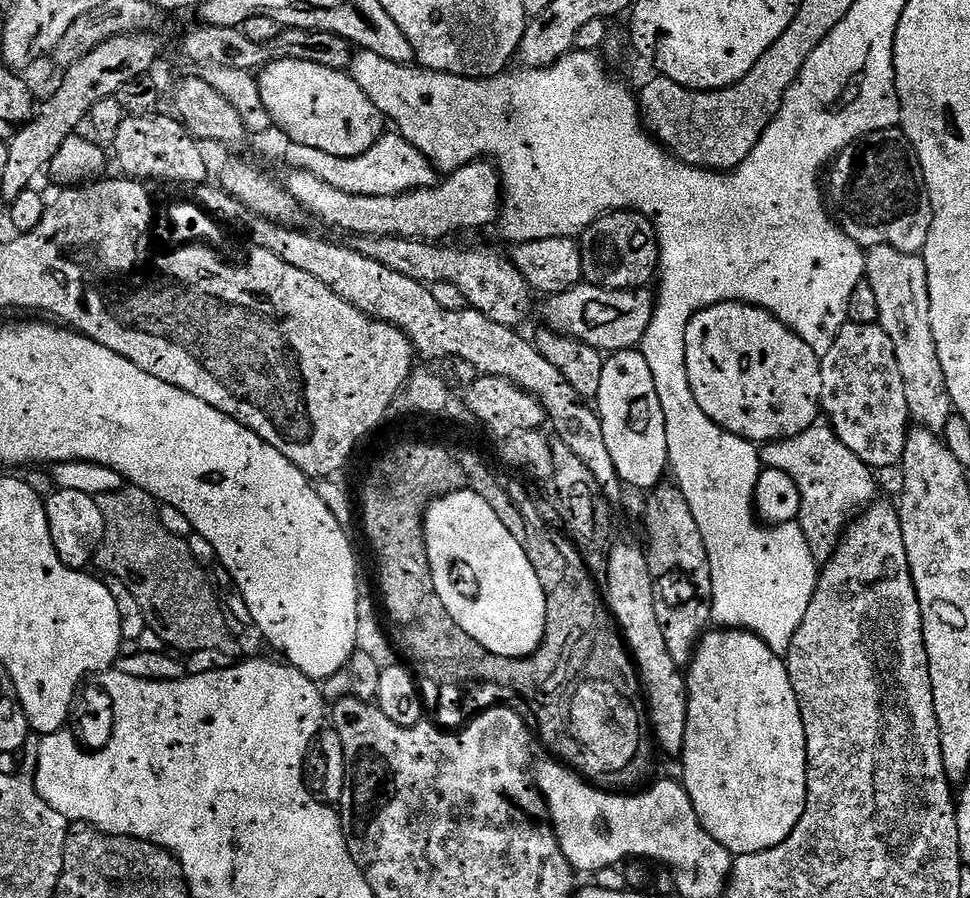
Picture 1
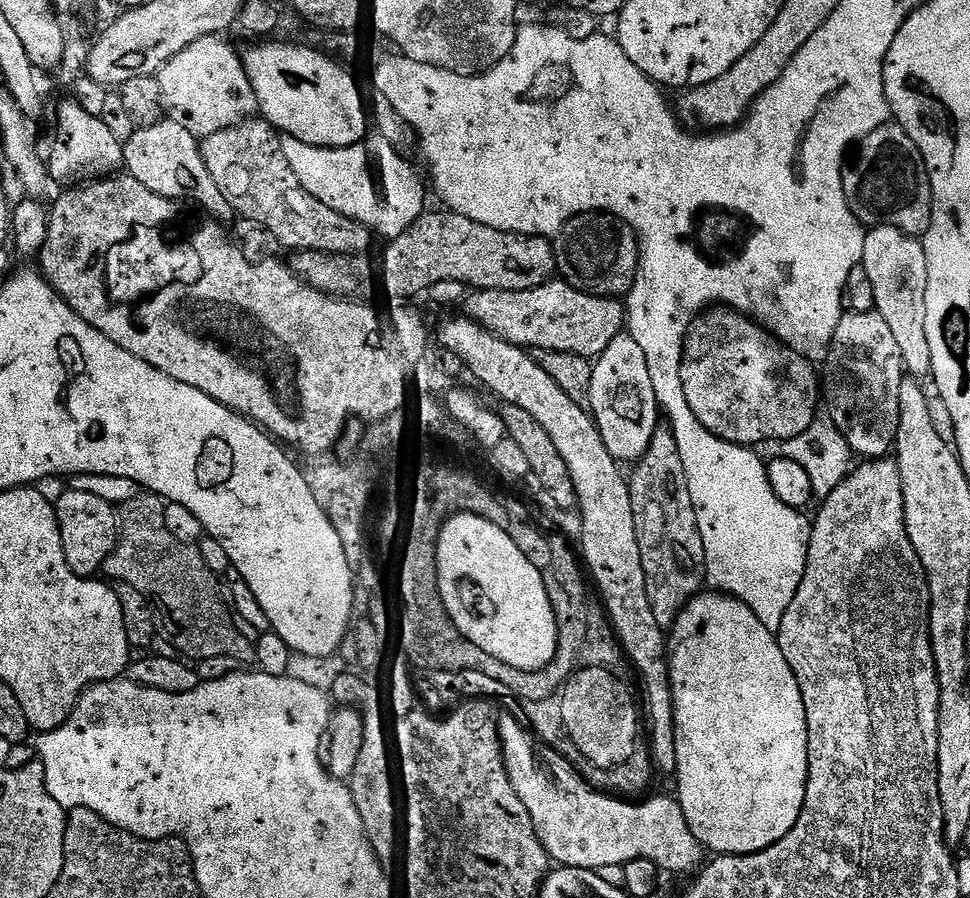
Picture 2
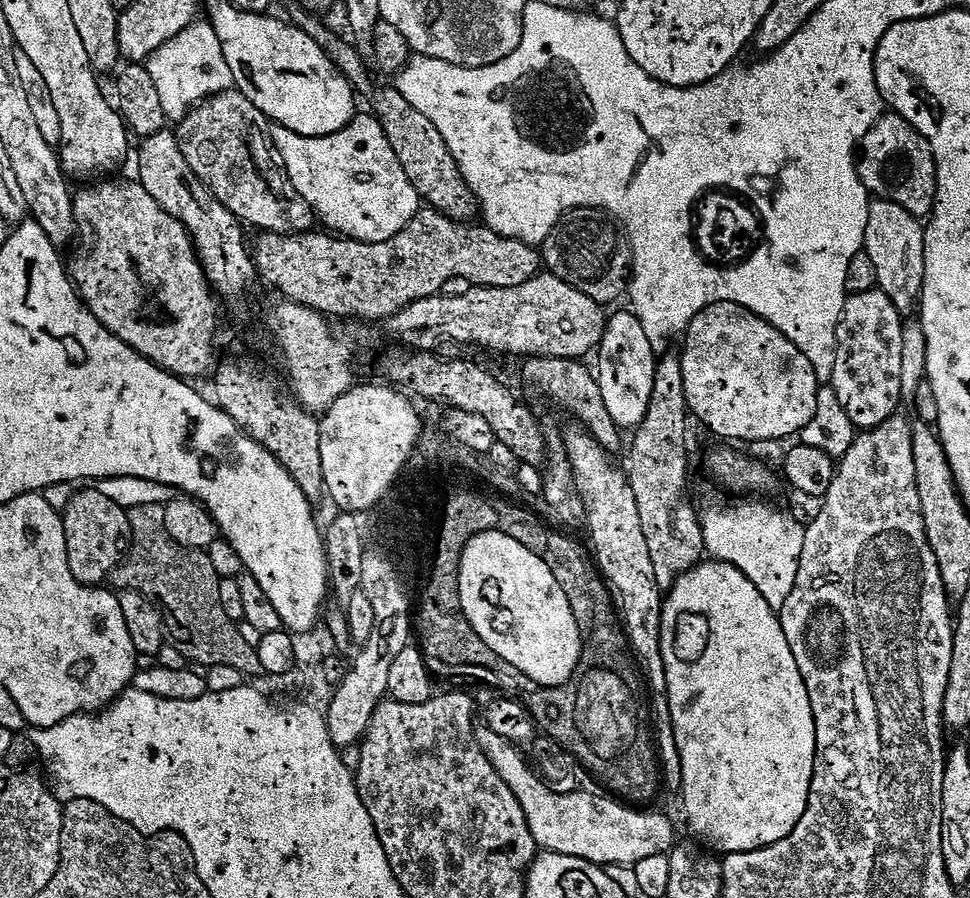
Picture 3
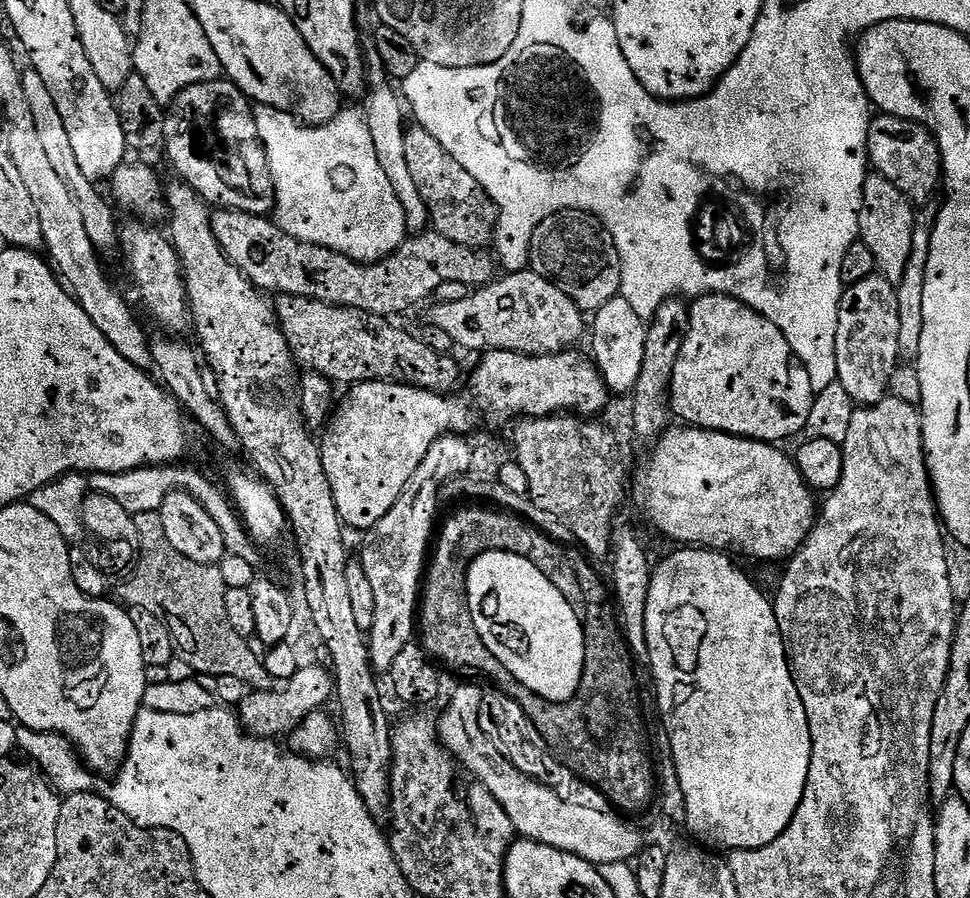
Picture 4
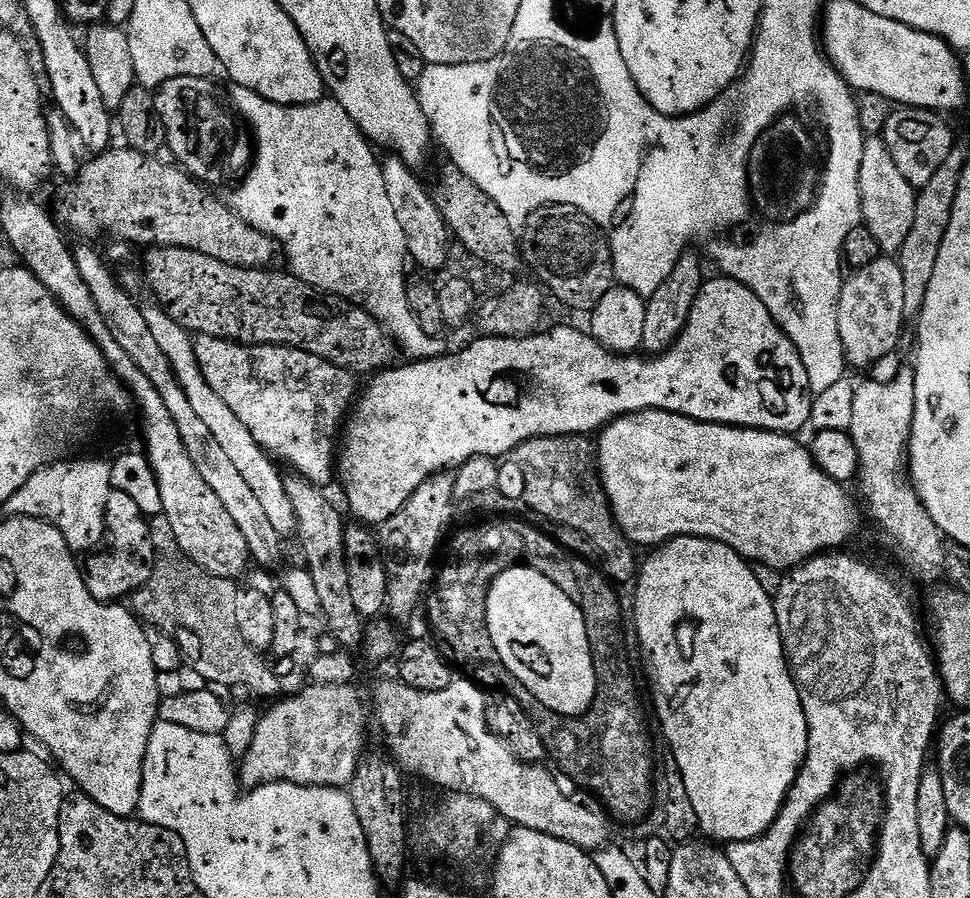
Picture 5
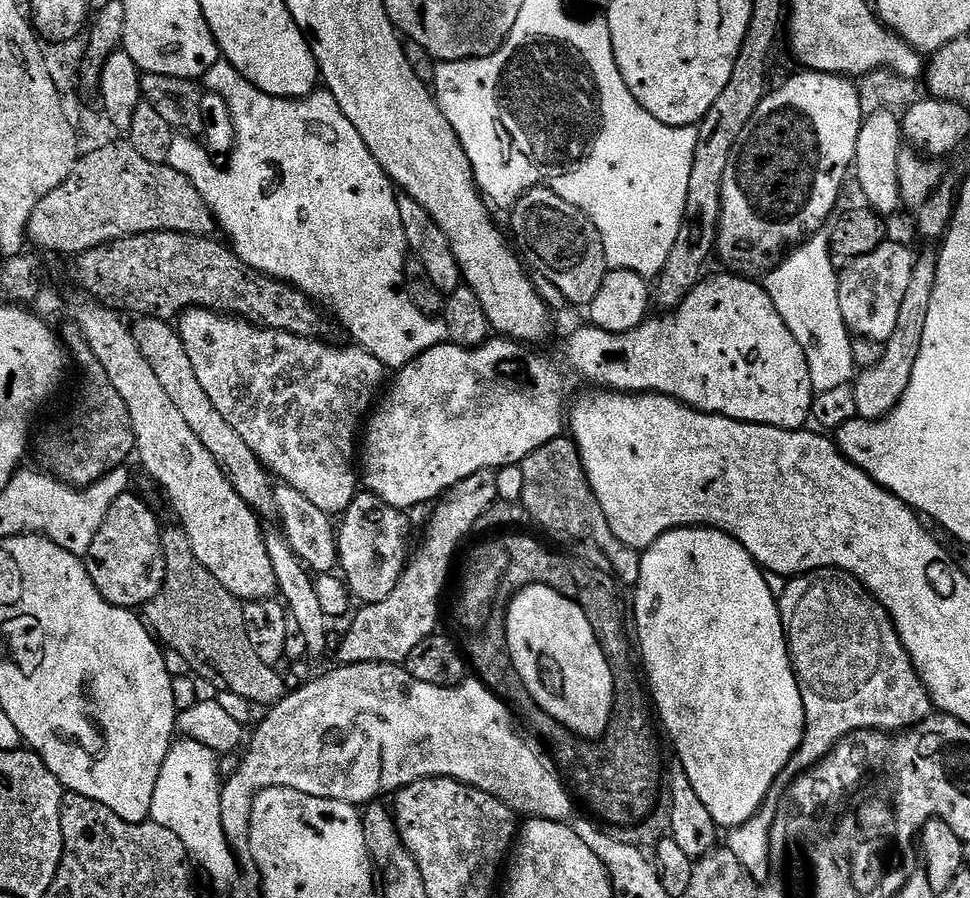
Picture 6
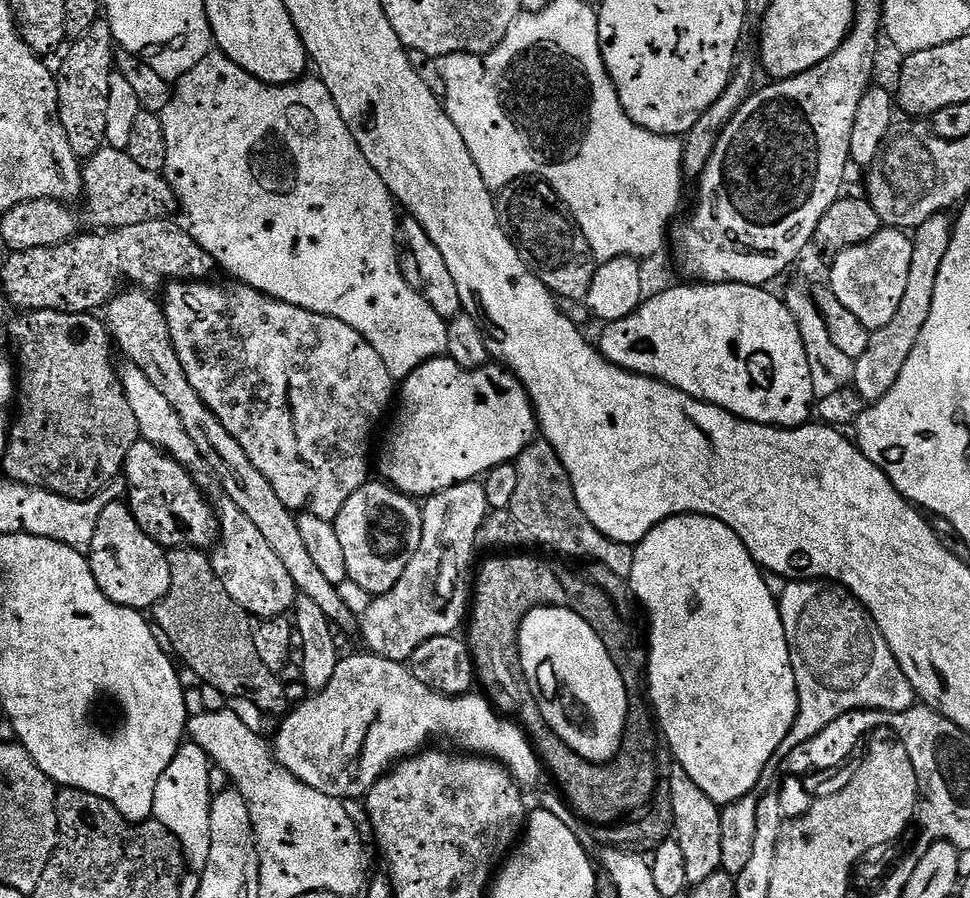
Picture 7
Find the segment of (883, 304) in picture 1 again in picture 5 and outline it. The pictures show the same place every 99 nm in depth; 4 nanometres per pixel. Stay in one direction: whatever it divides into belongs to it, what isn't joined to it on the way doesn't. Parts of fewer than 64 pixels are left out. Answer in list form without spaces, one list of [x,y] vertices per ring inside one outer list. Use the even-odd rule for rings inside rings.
[[[882,138],[865,139],[860,171],[860,215],[863,227],[874,234],[874,242],[878,242],[881,253],[899,253],[902,242],[906,242],[914,226],[916,193],[917,189],[898,174],[898,166],[894,166],[886,142]]]

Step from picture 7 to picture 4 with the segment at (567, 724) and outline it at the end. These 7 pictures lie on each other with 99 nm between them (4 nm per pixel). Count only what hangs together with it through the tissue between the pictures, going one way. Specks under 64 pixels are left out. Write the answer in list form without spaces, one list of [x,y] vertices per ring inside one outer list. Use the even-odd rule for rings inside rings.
[[[485,552],[479,553],[469,563],[468,574],[472,578],[472,611],[477,612],[480,628],[496,648],[499,661],[507,666],[513,679],[552,704],[574,698],[578,690],[576,680],[580,680],[580,628],[576,628],[576,620],[572,620],[572,612],[568,612],[568,604],[548,588],[548,580],[532,568],[531,562],[524,564],[524,560],[516,560],[516,556],[487,556]]]

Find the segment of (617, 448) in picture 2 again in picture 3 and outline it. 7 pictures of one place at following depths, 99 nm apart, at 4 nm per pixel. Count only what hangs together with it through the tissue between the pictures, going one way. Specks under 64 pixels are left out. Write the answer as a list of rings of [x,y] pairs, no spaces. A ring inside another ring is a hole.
[[[625,310],[616,312],[613,316],[611,313],[607,317],[604,337],[600,339],[599,356],[598,379],[602,390],[602,402],[606,402],[610,418],[614,418],[614,422],[622,430],[639,428],[646,418],[646,410],[650,404],[658,352],[652,347],[650,338],[646,338],[646,330],[642,330],[642,322],[638,322],[635,312]]]

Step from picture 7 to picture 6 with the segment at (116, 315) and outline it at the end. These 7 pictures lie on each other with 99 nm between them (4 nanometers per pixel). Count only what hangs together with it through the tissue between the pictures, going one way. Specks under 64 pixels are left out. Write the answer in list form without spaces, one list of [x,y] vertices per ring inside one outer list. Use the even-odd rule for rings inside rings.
[[[140,318],[135,322],[137,324],[133,323],[131,329],[134,342],[138,342],[138,350],[142,350],[142,358],[146,358],[150,370],[154,370],[154,378],[158,378],[159,384],[166,390],[166,395],[174,402],[175,408],[182,414],[182,418],[186,418],[190,430],[194,430],[194,438],[198,438],[198,442],[202,442],[202,446],[210,450],[214,462],[218,462],[242,502],[246,502],[249,508],[261,517],[270,514],[272,516],[274,486],[268,482],[269,473],[254,454],[254,450],[250,450],[250,446],[242,442],[238,430],[234,430],[234,426],[230,426],[230,422],[226,422],[226,418],[218,414],[206,390],[202,390],[202,382],[198,382],[198,374],[194,374],[194,366],[186,354],[186,346],[182,346],[179,331],[166,320]]]

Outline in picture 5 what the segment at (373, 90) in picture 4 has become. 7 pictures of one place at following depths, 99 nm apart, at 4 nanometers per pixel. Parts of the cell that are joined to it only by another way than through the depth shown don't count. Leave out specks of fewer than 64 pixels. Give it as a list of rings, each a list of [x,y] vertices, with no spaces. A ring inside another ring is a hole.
[[[395,154],[387,158],[389,160],[385,159],[382,164],[382,178],[386,178],[386,195],[389,196],[398,223],[406,234],[409,257],[414,264],[416,260],[418,267],[425,268],[428,272],[436,272],[448,264],[450,233],[447,223],[435,205],[433,193],[428,188],[424,189],[424,184],[416,177],[414,169]]]

